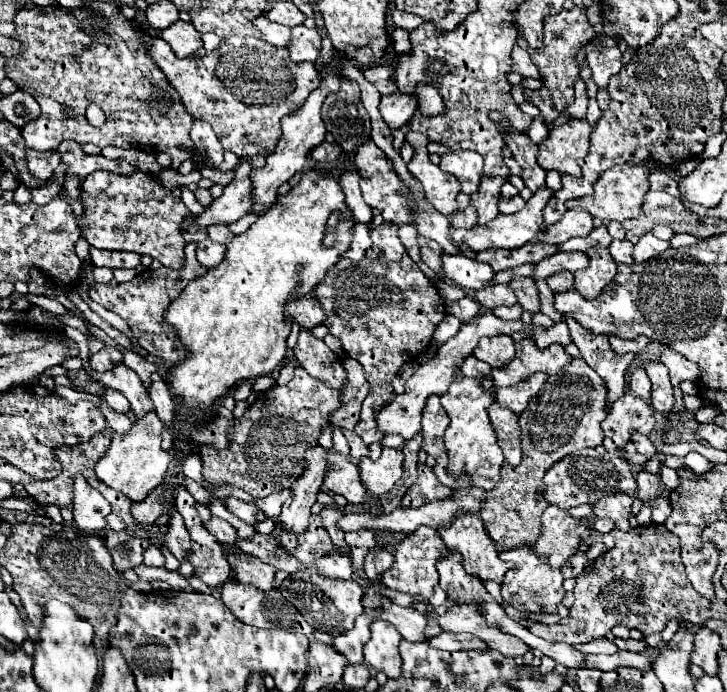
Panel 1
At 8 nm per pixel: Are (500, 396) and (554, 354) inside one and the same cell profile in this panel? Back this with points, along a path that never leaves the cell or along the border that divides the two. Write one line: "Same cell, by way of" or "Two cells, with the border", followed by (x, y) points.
Two cells, with the border (496, 388), (517, 386), (523, 379), (532, 377), (535, 373), (541, 372), (548, 376)

